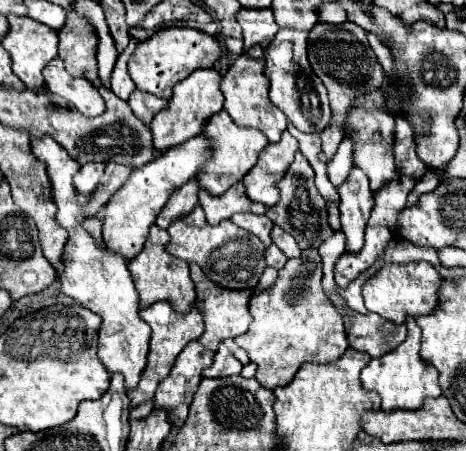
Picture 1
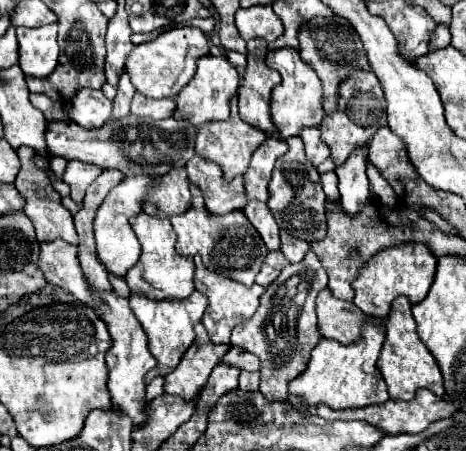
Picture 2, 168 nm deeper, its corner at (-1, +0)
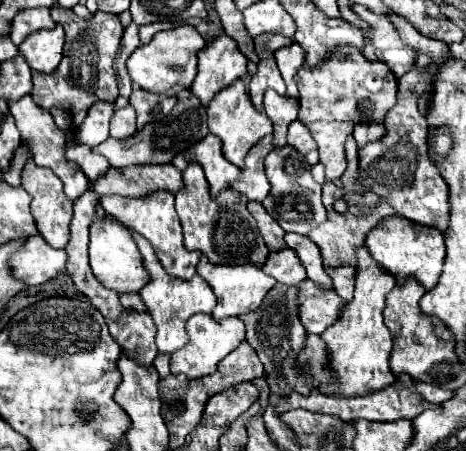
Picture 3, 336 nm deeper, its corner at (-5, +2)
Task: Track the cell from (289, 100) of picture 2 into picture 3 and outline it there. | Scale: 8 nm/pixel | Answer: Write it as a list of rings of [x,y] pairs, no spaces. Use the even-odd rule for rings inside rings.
[[[273,90],[265,92],[265,114],[273,122],[273,144],[285,146],[287,144],[287,126],[299,114],[299,100],[289,96],[279,96]]]

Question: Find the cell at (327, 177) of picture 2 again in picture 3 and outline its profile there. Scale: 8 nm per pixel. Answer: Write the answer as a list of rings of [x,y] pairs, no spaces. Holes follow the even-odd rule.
[[[329,180],[323,184],[323,204],[327,208],[327,220],[323,224],[319,224],[315,230],[311,230],[309,238],[321,248],[325,270],[331,276],[337,294],[345,302],[349,302],[349,300],[353,300],[353,276],[355,276],[353,250],[359,248],[359,246],[365,246],[365,236],[373,228],[377,228],[377,224],[381,224],[381,220],[385,220],[389,216],[397,216],[397,212],[393,210],[391,204],[381,200],[375,192],[369,192],[369,198],[365,198],[361,192],[341,190],[337,186],[333,186],[333,182],[329,182]],[[337,198],[345,198],[347,200],[349,208],[347,208],[345,214],[339,214],[339,212],[333,210],[333,204],[335,204]]]

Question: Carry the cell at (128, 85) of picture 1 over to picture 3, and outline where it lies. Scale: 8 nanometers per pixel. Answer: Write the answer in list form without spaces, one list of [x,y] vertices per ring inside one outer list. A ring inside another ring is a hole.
[[[125,106],[115,110],[111,118],[111,136],[113,138],[127,138],[137,130],[135,126],[135,112],[133,106]]]

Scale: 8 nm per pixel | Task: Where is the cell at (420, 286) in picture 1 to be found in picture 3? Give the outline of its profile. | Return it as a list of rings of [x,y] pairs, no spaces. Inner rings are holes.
[[[391,216],[385,218],[375,230],[367,234],[365,246],[369,254],[379,262],[391,276],[395,276],[397,284],[401,286],[405,278],[413,276],[417,282],[423,284],[423,288],[431,290],[443,268],[443,258],[445,258],[445,244],[443,244],[443,234],[437,228],[401,218],[401,216]]]

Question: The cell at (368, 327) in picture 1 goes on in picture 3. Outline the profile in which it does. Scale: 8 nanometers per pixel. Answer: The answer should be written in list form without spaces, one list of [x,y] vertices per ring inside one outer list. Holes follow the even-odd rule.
[[[309,278],[301,282],[299,316],[309,334],[323,334],[341,314],[345,300],[337,296],[335,288],[317,288]]]

